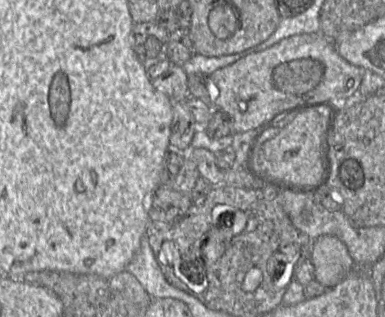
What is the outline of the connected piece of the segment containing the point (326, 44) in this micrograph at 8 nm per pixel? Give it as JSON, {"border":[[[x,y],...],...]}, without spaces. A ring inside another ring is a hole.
{"border":[[[318,32],[284,38],[266,50],[249,54],[231,65],[216,70],[209,76],[213,82],[214,109],[229,115],[234,133],[243,133],[257,130],[273,115],[291,107],[300,107],[317,101],[347,105],[358,98],[363,74],[364,69],[352,65],[339,55],[334,40]]]}

